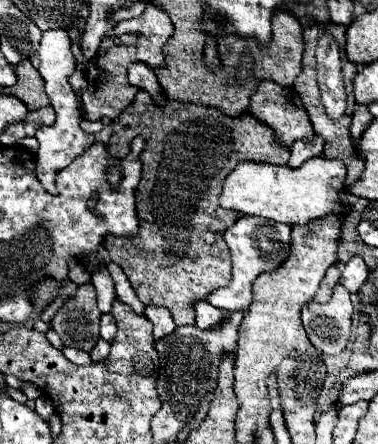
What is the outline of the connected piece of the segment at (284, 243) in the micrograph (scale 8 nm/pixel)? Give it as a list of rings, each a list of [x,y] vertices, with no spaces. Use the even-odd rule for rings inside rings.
[[[240,216],[238,222],[224,232],[224,240],[232,254],[232,280],[226,288],[220,288],[208,296],[222,312],[238,312],[248,308],[250,286],[262,272],[272,272],[284,264],[290,252],[290,226],[276,224],[274,220],[260,220],[256,216]]]

